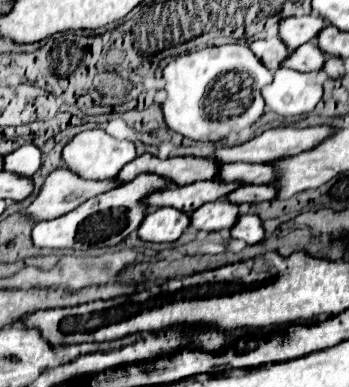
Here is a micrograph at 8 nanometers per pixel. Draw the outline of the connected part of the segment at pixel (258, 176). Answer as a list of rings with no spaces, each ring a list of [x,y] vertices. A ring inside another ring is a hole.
[[[222,164],[218,180],[238,184],[270,184],[274,180],[274,170],[268,164]]]

